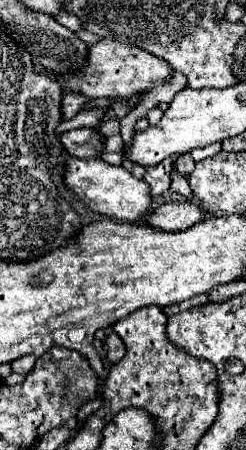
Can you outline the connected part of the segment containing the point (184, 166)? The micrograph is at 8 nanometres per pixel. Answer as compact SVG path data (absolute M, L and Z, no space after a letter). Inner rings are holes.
M185 154L174 162L174 166L182 176L188 176L188 172L192 172L192 168L195 167L195 161L189 154Z

